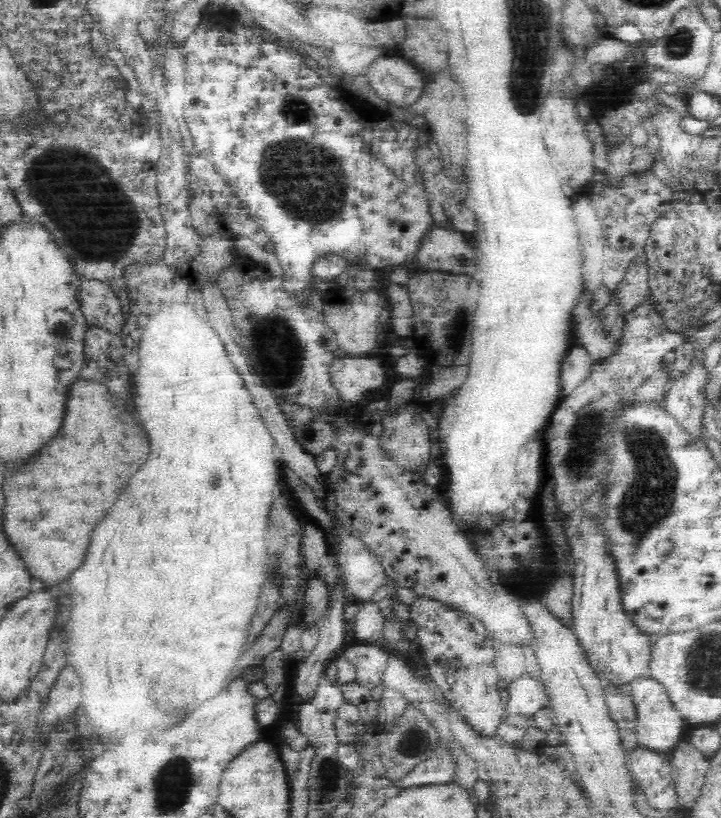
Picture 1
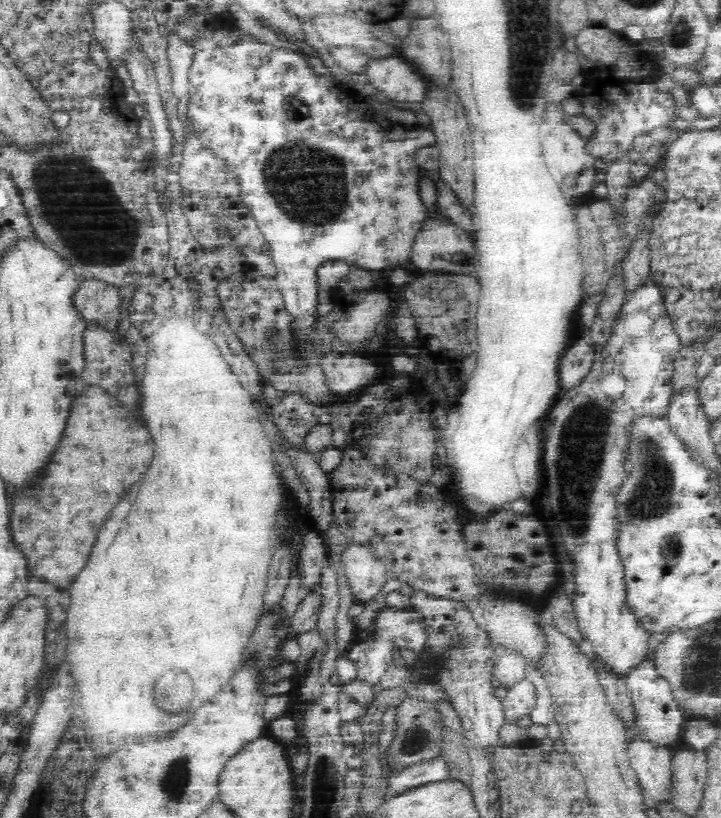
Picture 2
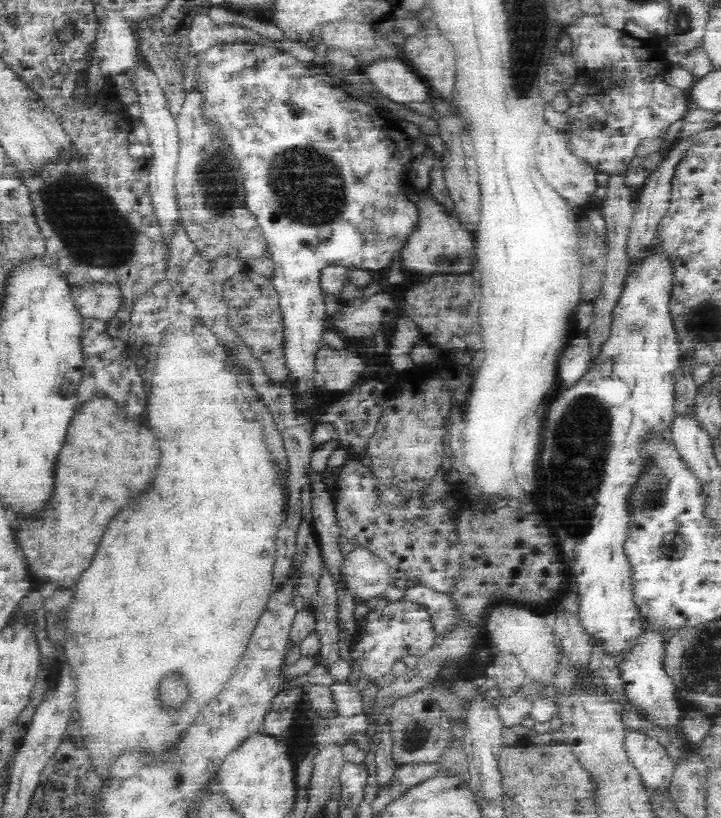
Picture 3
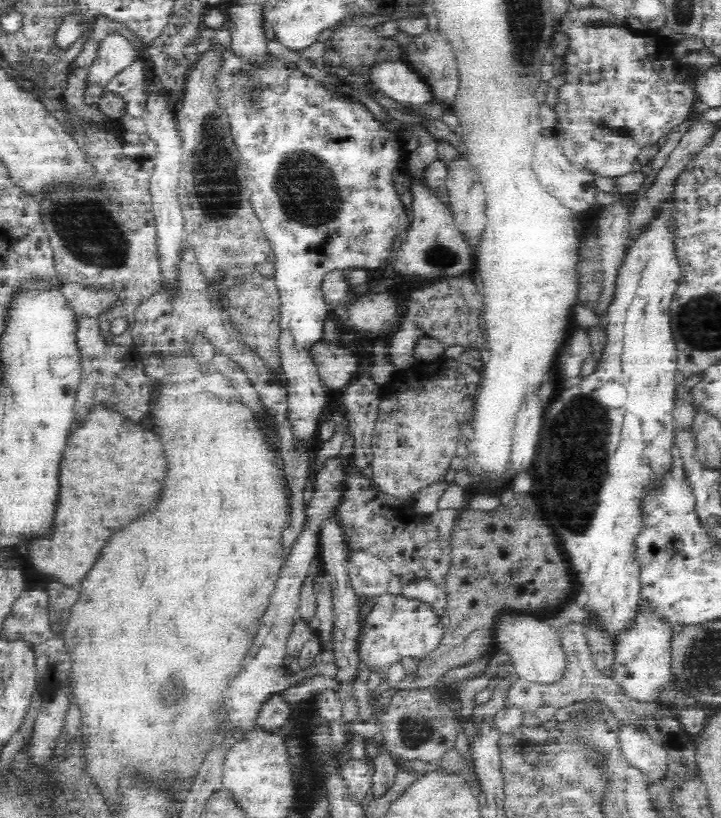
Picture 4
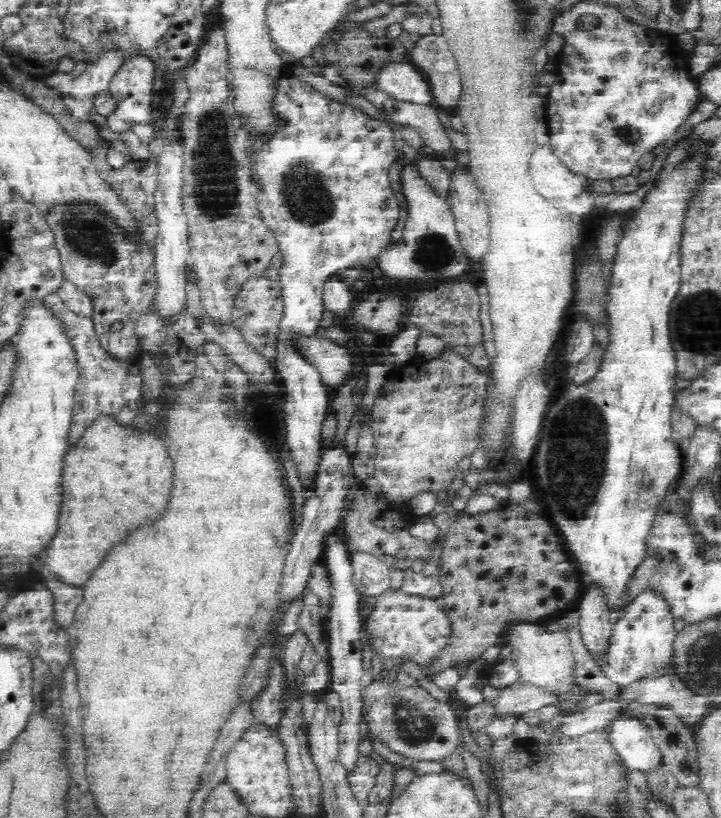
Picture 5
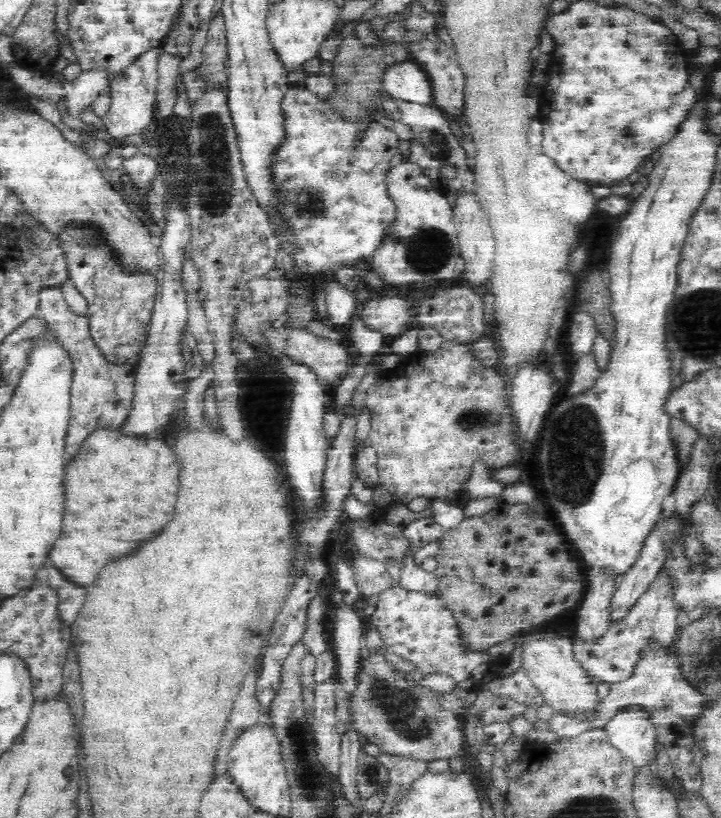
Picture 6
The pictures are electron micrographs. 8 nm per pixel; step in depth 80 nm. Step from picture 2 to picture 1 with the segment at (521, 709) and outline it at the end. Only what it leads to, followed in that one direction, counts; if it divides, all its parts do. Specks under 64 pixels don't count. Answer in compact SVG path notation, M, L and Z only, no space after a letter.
M525 673L520 678L508 683L505 687L505 712L510 712L512 716L522 722L536 714L542 708L551 708L549 704L548 692L542 680L534 679L532 675Z

